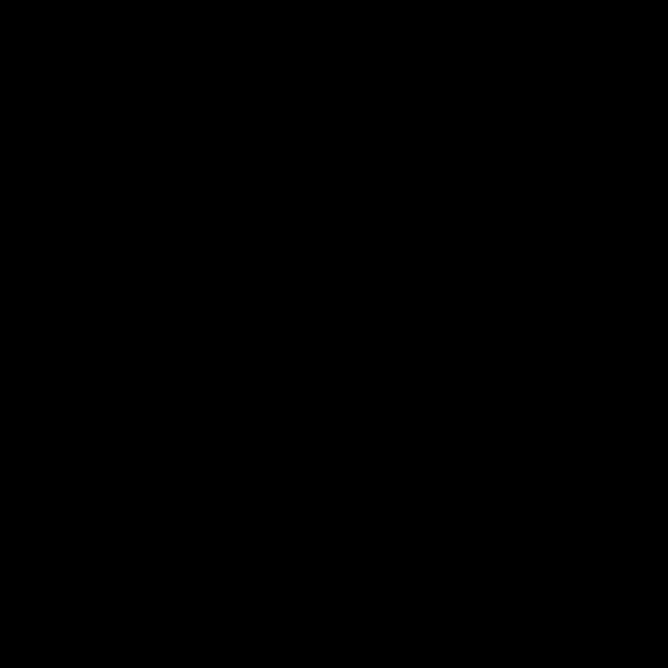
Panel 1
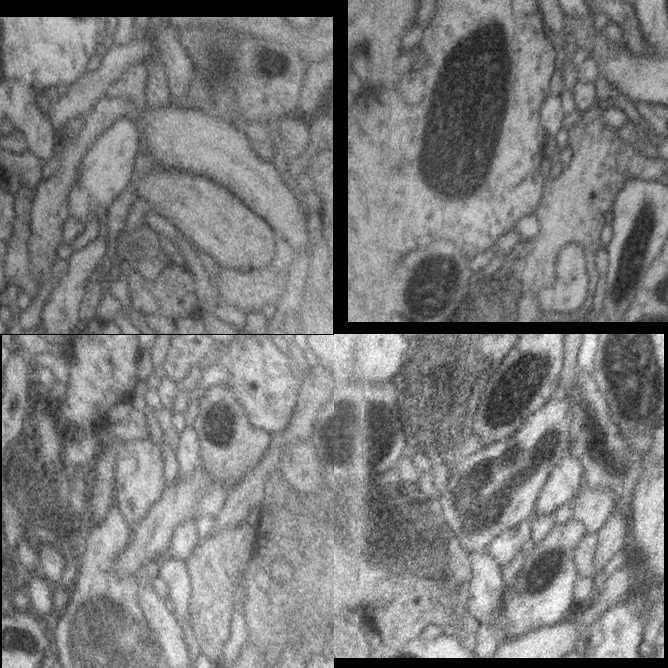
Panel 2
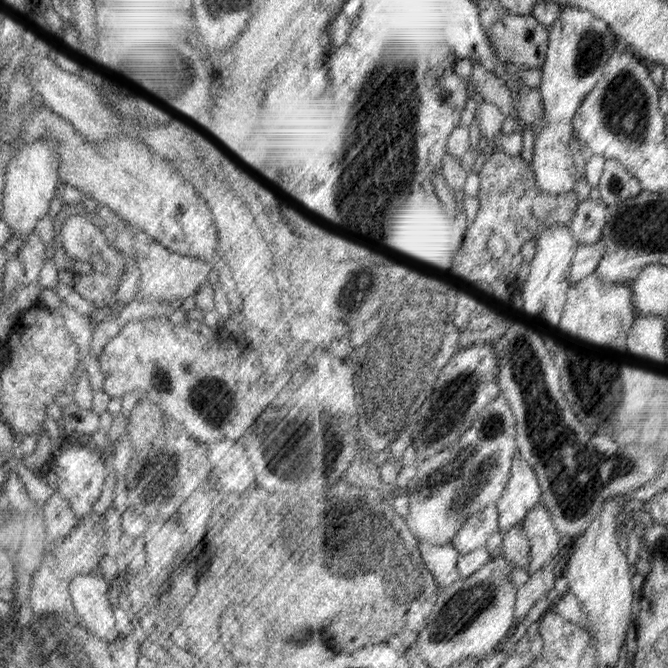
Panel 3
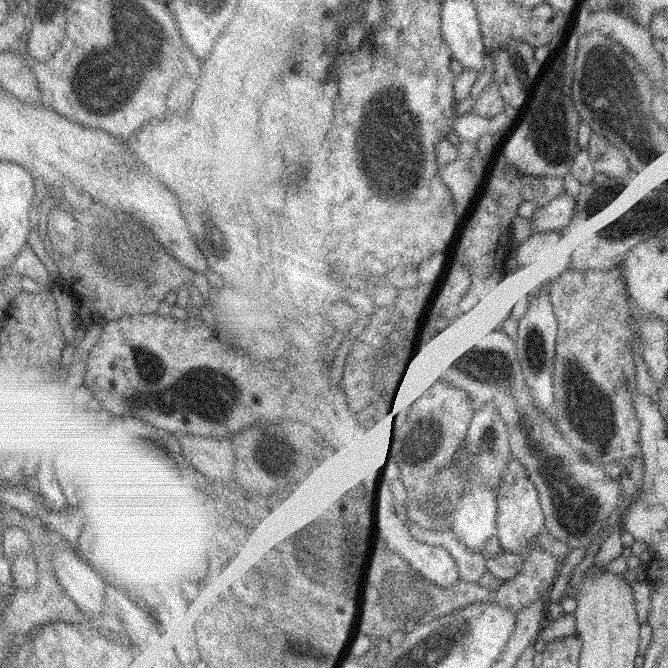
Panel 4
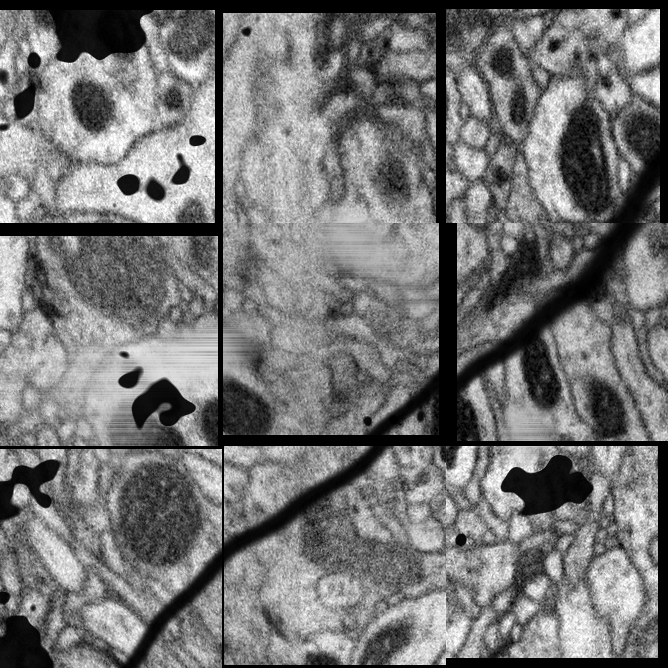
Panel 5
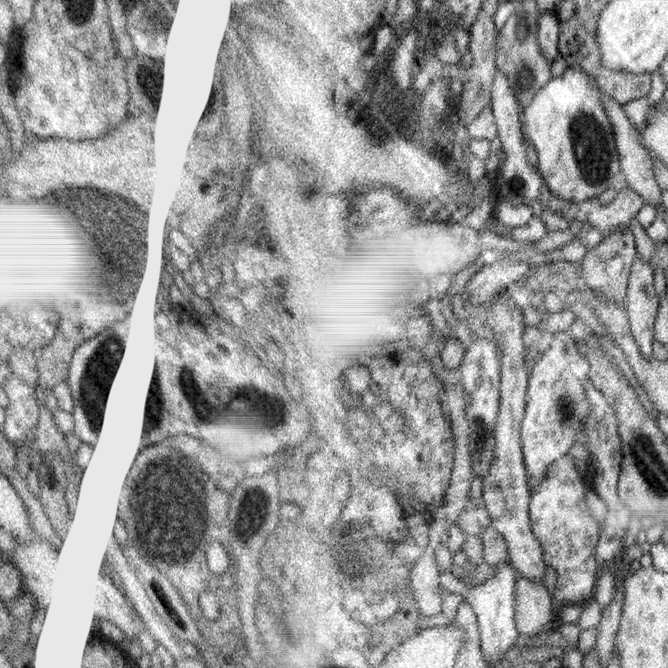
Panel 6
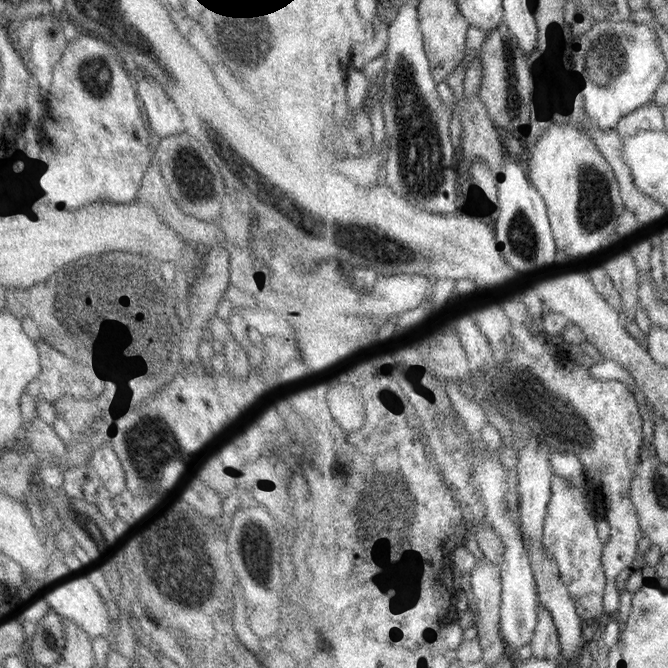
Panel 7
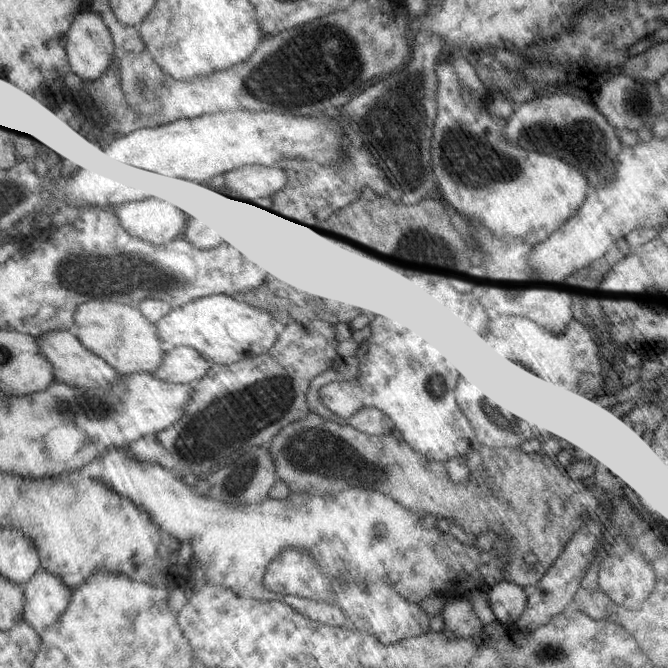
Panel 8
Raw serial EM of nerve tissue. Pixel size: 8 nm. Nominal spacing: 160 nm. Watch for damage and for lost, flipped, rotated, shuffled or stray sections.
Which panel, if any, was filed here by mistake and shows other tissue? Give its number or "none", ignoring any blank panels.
8

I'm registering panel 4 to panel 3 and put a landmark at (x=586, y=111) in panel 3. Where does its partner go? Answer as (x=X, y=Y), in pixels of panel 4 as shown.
(x=566, y=83)

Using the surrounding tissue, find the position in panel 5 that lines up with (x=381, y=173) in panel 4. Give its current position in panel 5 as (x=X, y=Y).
(x=380, y=204)

